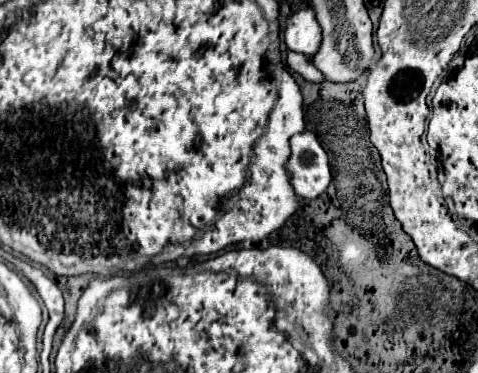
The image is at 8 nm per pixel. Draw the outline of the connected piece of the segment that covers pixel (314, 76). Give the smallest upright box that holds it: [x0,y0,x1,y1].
[287,52,325,84]

